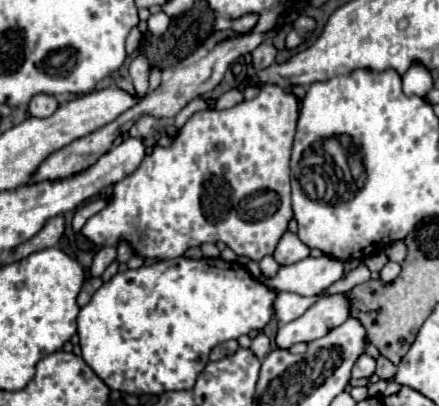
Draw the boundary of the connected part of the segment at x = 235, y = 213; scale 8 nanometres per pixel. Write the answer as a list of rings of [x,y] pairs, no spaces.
[[[264,84],[260,94],[254,100],[244,100],[232,108],[226,110],[216,110],[214,104],[210,102],[206,110],[200,110],[196,114],[192,114],[192,118],[180,128],[180,132],[176,134],[174,142],[166,148],[156,146],[154,152],[150,156],[146,156],[140,166],[128,174],[126,178],[122,178],[116,186],[114,186],[114,194],[112,200],[108,202],[108,206],[104,210],[100,210],[98,214],[94,214],[86,226],[82,228],[82,234],[98,244],[98,246],[118,246],[120,240],[126,240],[136,254],[144,256],[144,258],[178,258],[182,256],[188,248],[192,246],[200,246],[204,242],[224,242],[226,246],[230,246],[234,250],[236,256],[246,256],[250,260],[260,260],[266,254],[274,254],[278,240],[284,236],[284,232],[288,230],[288,222],[294,218],[292,214],[292,206],[290,206],[290,152],[292,152],[292,140],[294,140],[294,132],[296,132],[296,120],[298,120],[298,104],[292,92],[286,92],[278,86],[272,84]]]

